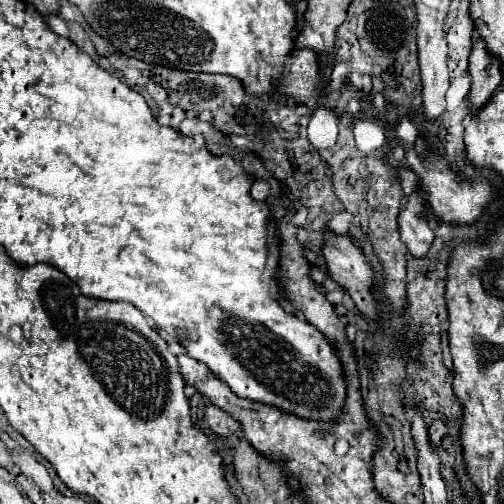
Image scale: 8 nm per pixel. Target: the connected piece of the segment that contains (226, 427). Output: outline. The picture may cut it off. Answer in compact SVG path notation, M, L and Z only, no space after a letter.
M209 404L205 408L205 422L219 436L233 436L233 434L237 434L241 430L241 424L235 418L231 418L221 408L215 408L213 404Z

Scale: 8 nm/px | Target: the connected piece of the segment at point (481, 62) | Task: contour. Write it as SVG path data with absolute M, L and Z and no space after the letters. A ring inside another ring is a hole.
M479 38L473 42L473 52L469 58L469 76L471 88L467 94L467 102L469 110L475 112L487 104L487 100L495 94L497 86L503 82L499 60L487 54Z

